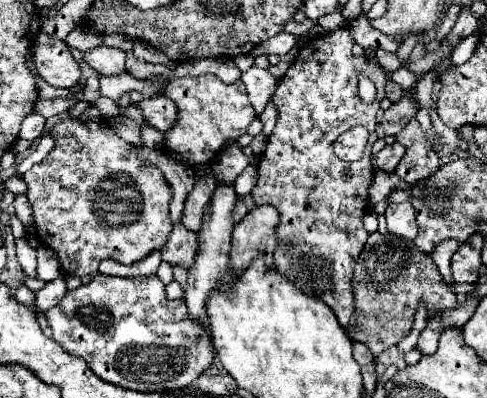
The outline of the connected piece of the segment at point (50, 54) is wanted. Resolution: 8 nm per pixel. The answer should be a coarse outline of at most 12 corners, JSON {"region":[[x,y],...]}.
{"region":[[39,34],[33,48],[41,78],[73,88],[81,68],[67,44]]}

